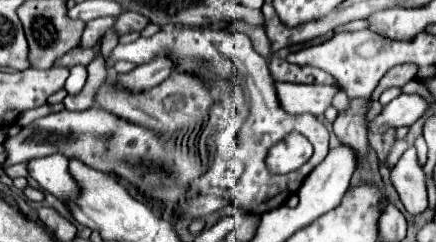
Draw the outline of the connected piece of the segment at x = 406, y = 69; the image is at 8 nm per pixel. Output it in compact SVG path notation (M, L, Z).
M402 64L402 66L394 66L390 72L386 72L380 80L380 84L376 86L376 90L372 92L372 100L378 100L380 94L386 90L386 88L398 87L402 88L406 82L410 82L412 78L416 78L416 70L418 66L416 64Z

